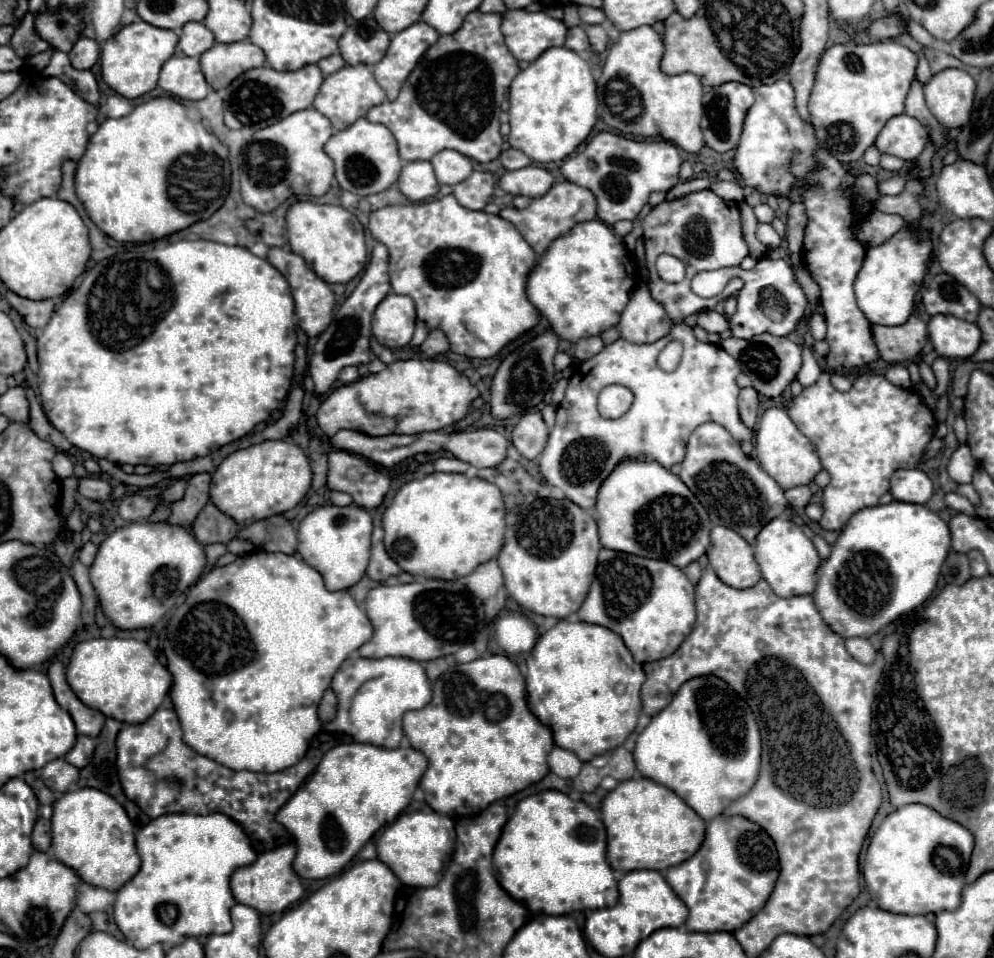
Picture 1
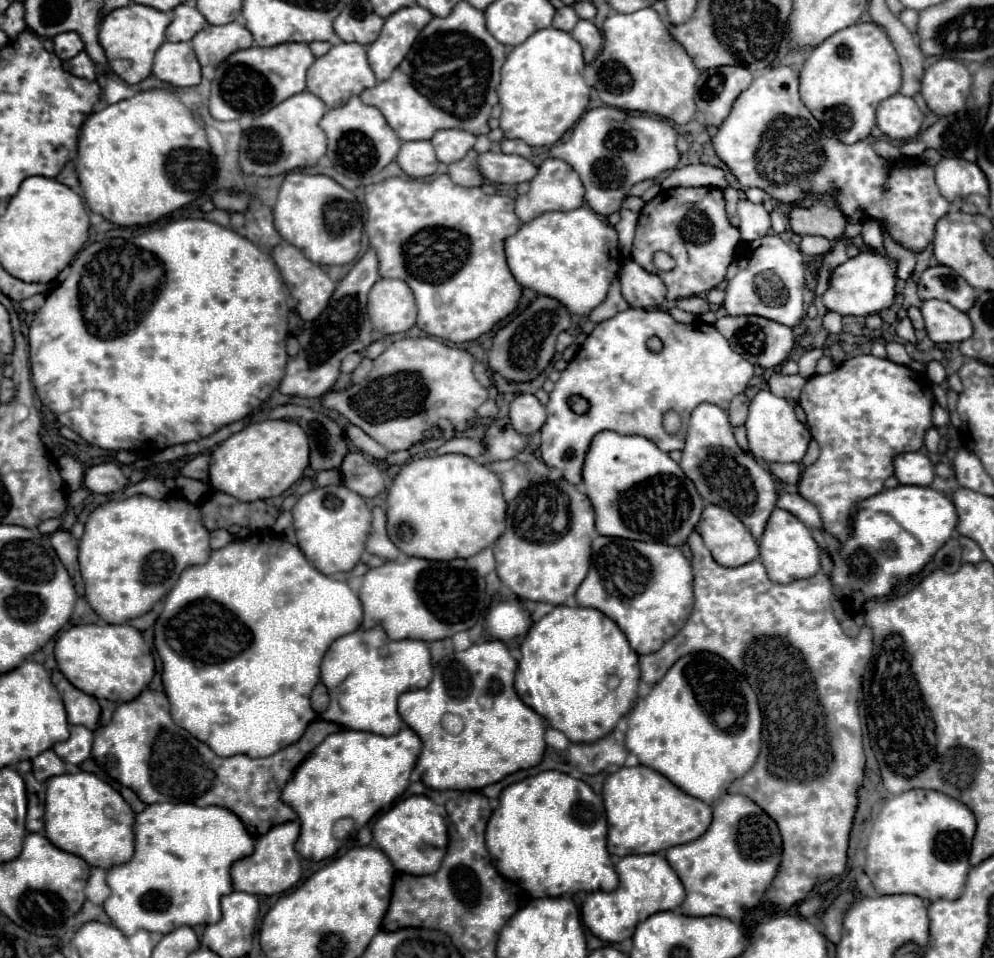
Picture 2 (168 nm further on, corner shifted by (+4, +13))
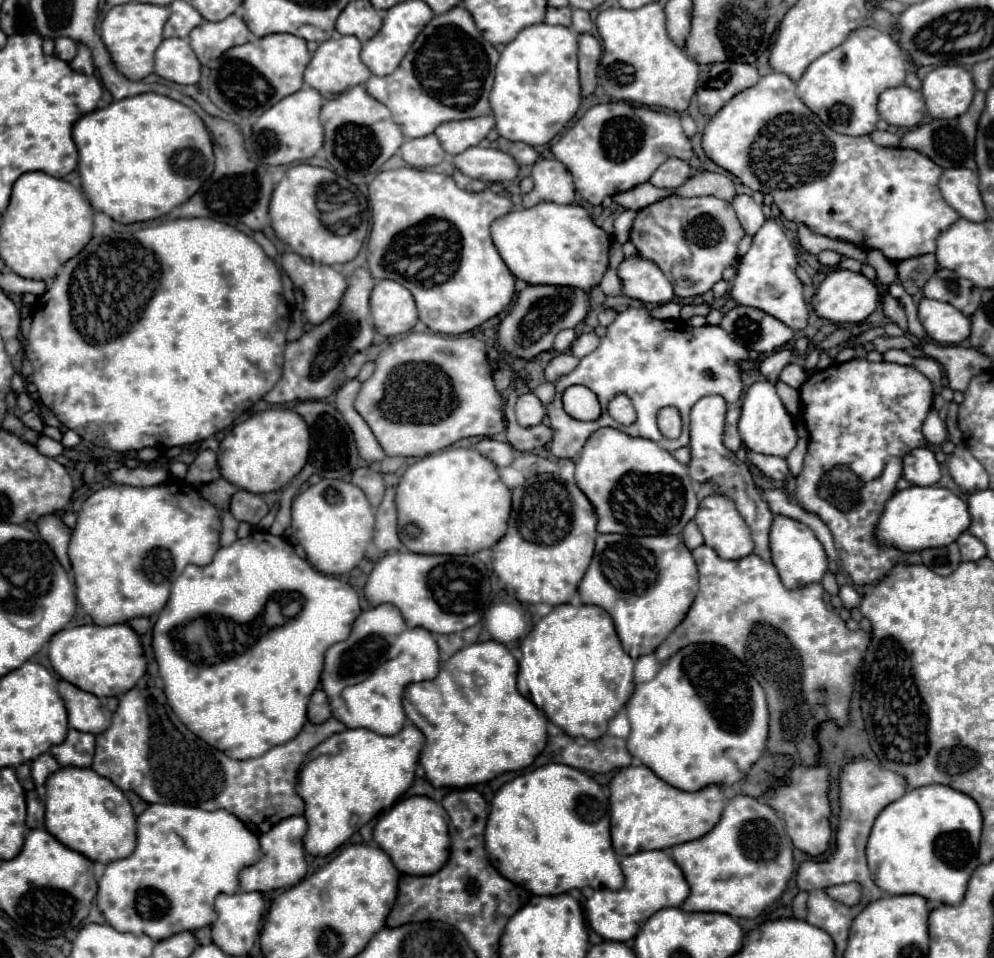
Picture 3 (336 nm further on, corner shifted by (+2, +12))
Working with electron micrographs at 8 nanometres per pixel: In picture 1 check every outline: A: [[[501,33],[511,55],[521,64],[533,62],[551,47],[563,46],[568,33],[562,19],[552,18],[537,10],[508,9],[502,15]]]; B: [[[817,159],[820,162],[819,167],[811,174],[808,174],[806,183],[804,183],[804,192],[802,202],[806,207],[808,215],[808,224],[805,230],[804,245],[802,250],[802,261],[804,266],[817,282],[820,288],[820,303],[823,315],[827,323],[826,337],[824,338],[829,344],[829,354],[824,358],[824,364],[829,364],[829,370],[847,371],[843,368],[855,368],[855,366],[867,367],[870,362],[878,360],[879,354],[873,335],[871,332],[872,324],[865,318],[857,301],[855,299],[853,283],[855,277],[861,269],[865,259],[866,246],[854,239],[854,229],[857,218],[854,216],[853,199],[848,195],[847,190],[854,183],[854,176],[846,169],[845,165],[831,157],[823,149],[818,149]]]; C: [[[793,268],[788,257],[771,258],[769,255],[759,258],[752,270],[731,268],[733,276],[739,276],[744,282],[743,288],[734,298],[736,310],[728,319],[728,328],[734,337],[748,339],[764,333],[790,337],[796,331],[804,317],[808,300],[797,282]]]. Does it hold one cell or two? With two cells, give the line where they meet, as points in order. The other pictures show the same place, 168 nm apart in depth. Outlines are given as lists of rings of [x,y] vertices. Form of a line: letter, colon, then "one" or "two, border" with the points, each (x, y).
A: one
B: one
C: one

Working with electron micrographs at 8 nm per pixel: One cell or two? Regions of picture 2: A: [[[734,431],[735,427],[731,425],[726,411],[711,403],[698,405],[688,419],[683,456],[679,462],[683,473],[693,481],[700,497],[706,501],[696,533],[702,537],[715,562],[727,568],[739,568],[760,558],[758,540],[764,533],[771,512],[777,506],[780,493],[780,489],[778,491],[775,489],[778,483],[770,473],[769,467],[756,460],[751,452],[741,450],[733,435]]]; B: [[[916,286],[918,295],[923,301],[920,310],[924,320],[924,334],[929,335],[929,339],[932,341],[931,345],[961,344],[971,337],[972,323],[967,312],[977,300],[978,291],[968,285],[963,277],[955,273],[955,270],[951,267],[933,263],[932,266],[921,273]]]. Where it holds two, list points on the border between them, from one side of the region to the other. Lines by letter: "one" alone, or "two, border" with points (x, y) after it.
A: two, border (706, 504), (716, 504), (719, 507), (730, 510), (757, 540)
B: two, border (923, 301), (930, 298), (946, 300), (966, 312)

